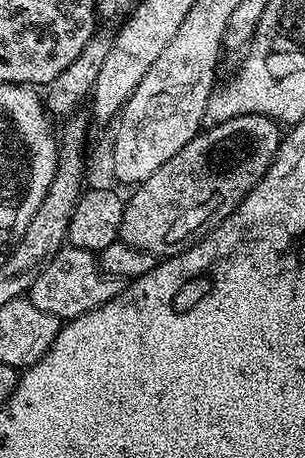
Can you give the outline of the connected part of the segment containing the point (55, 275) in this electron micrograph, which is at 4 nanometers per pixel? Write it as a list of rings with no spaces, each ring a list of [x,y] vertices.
[[[67,244],[56,252],[53,260],[49,260],[41,276],[33,280],[29,297],[33,304],[37,304],[37,308],[41,308],[41,312],[49,312],[60,320],[70,320],[113,300],[120,289],[120,279],[110,278],[101,269],[98,257],[92,251]]]

